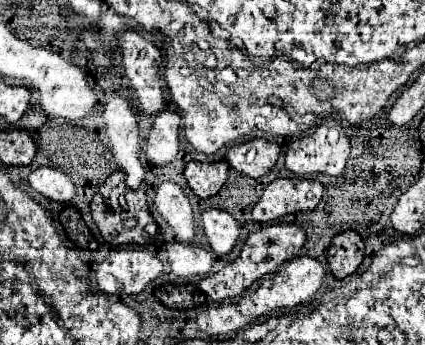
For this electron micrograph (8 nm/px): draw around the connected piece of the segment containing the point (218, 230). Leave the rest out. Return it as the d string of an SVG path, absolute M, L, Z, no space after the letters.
M206 209L200 217L200 225L206 241L216 255L226 255L234 247L240 227L236 219L224 209Z

